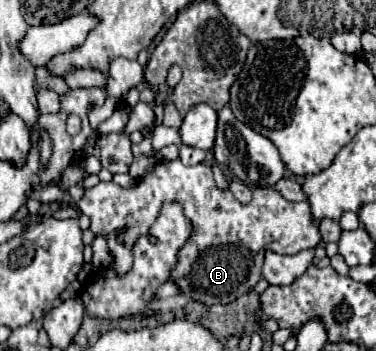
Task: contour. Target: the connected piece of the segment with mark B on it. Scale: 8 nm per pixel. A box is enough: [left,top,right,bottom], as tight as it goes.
[38,159,320,307]

